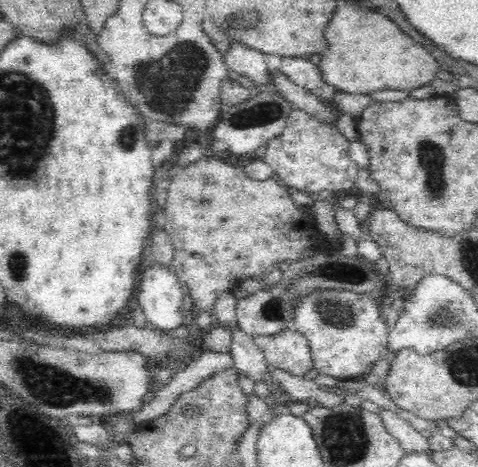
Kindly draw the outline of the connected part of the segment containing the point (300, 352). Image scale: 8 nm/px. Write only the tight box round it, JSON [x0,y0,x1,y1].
[253,330,314,377]

